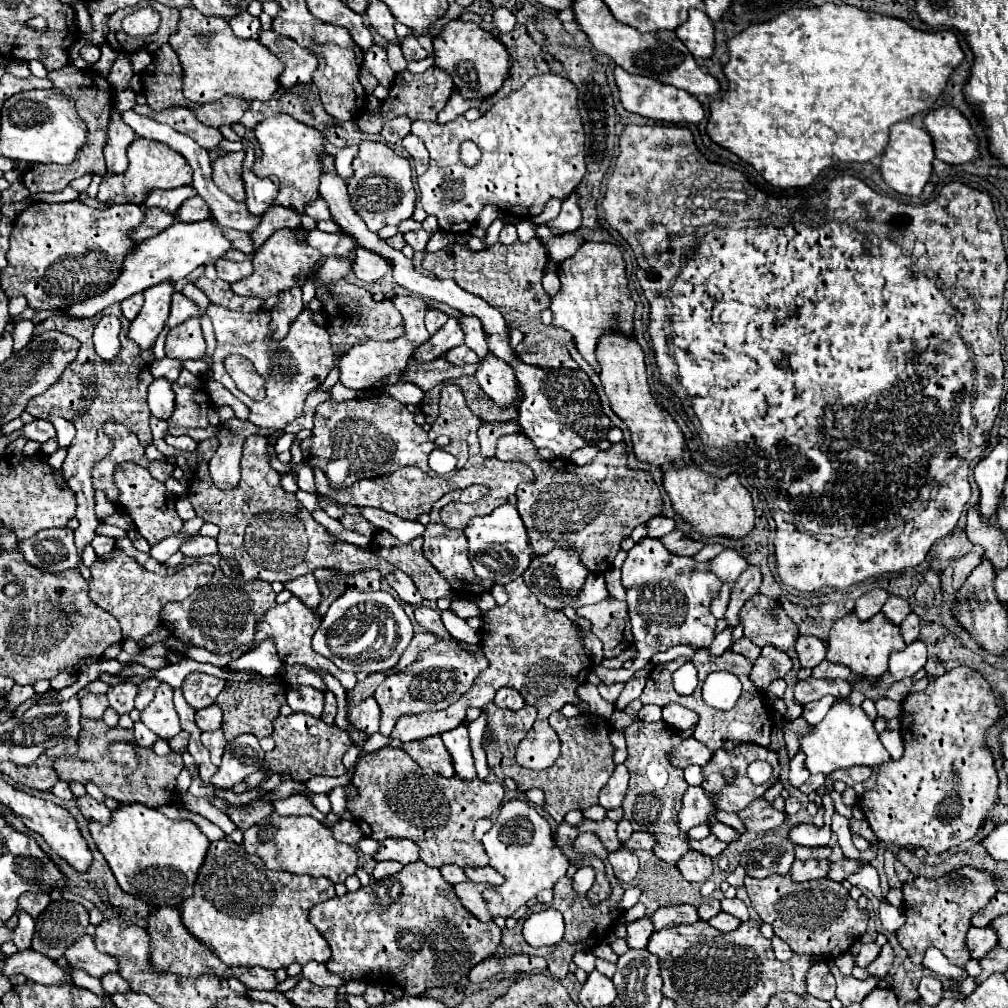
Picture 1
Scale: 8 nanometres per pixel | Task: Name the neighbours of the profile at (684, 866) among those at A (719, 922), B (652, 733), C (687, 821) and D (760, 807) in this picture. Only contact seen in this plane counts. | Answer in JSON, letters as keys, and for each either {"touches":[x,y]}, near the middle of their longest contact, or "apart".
{"A":"apart","B":{"touches":[681,857]},"C":"apart","D":"apart"}

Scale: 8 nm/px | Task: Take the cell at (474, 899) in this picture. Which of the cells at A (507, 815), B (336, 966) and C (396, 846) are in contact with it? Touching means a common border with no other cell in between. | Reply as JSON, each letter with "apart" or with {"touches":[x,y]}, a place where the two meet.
{"A":{"touches":[486,902]},"B":{"touches":[467,909]},"C":"apart"}

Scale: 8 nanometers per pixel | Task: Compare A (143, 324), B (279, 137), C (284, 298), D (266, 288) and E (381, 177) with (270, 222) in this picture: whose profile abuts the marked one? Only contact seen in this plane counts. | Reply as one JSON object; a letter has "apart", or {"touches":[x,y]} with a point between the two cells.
{"A":"apart","B":{"touches":[287,208]},"C":"apart","D":{"touches":[277,230]},"E":"apart"}

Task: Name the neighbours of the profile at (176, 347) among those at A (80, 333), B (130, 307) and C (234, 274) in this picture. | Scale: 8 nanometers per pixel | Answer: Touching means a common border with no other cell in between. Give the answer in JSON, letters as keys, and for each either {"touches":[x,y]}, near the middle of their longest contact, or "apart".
{"A":"apart","B":"apart","C":"apart"}

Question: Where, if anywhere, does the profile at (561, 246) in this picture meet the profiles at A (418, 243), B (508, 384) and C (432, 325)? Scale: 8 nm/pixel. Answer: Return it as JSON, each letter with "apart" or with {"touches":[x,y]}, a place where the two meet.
{"A":"apart","B":"apart","C":"apart"}

